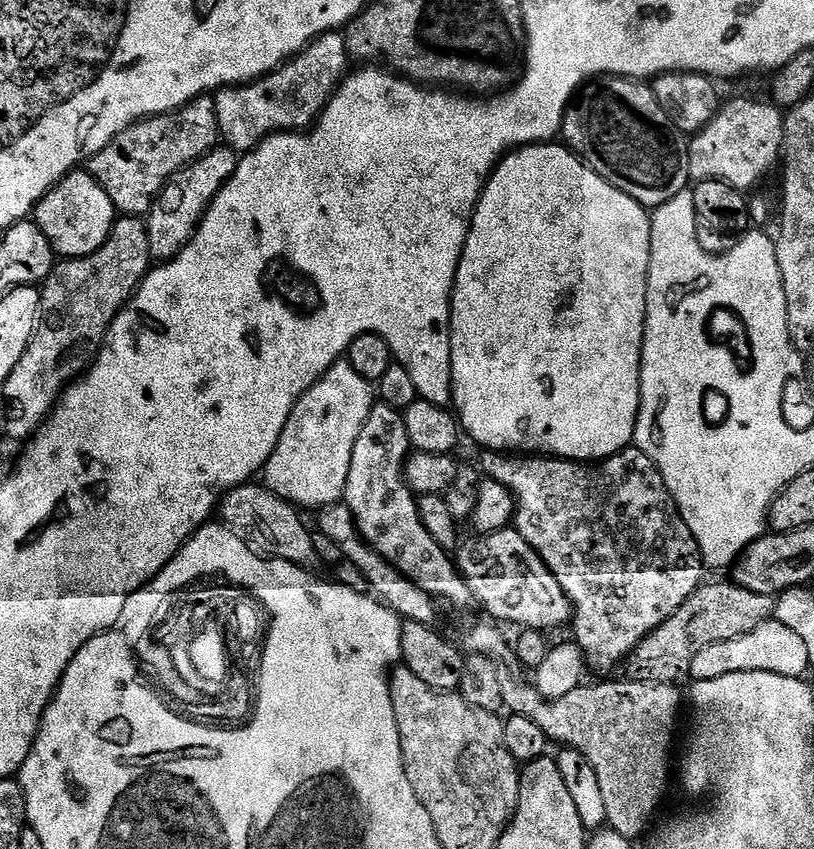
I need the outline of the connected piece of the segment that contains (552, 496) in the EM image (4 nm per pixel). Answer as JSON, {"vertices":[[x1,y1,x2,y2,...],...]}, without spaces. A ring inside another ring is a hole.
{"vertices":[[629,446,599,462,529,458,495,450,483,455,483,475,511,488,516,498,515,531,530,542,558,578,558,586,566,590,574,609,570,621,570,628,576,631,574,643,584,649,591,671,612,672,619,664,621,667,635,648,705,583,706,565,698,542,690,534,690,526,686,526,658,466,641,448]]}

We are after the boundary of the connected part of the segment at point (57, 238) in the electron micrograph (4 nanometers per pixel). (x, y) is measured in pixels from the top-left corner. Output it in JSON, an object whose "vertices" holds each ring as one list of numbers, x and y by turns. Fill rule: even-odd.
{"vertices":[[87,170,69,172,40,199,34,209,37,226,52,243,52,251,64,258,89,256,106,242,112,225,118,219,116,208,106,195,106,190]]}

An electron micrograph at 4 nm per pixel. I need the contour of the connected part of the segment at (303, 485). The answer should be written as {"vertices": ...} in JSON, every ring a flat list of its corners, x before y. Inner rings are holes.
{"vertices":[[340,359,321,380,314,382,314,386,306,390,306,394,302,394,302,398,294,406,274,454,262,469,262,480,266,487,300,510,327,510,332,504,341,503,346,490,346,474,350,474,354,442,358,442,358,434,362,434,362,426,373,403,374,388,370,381,362,378,362,374,358,374,358,370,354,370,347,359]]}

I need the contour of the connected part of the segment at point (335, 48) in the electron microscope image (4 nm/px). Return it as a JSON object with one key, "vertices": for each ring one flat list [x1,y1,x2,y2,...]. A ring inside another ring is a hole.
{"vertices":[[337,30,319,36,269,76,250,84,219,89,214,99,221,141,236,153,243,154,254,151,275,132,302,132,313,127,349,68,350,57,344,34]]}

